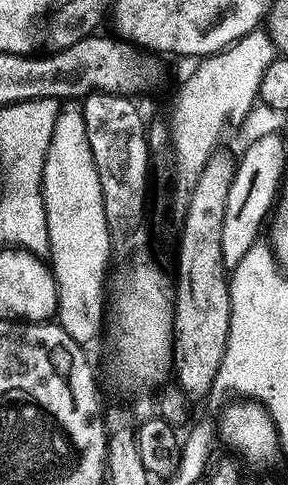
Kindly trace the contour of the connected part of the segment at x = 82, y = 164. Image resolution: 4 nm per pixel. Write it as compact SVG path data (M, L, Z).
M76 100L65 101L58 112L58 120L54 120L54 136L50 136L44 165L44 207L48 229L47 257L58 292L58 325L70 340L87 344L95 336L99 322L101 325L102 306L84 306L84 276L93 278L98 274L98 268L107 273L108 256L114 249L114 241L107 228L102 186L90 150L83 108Z

